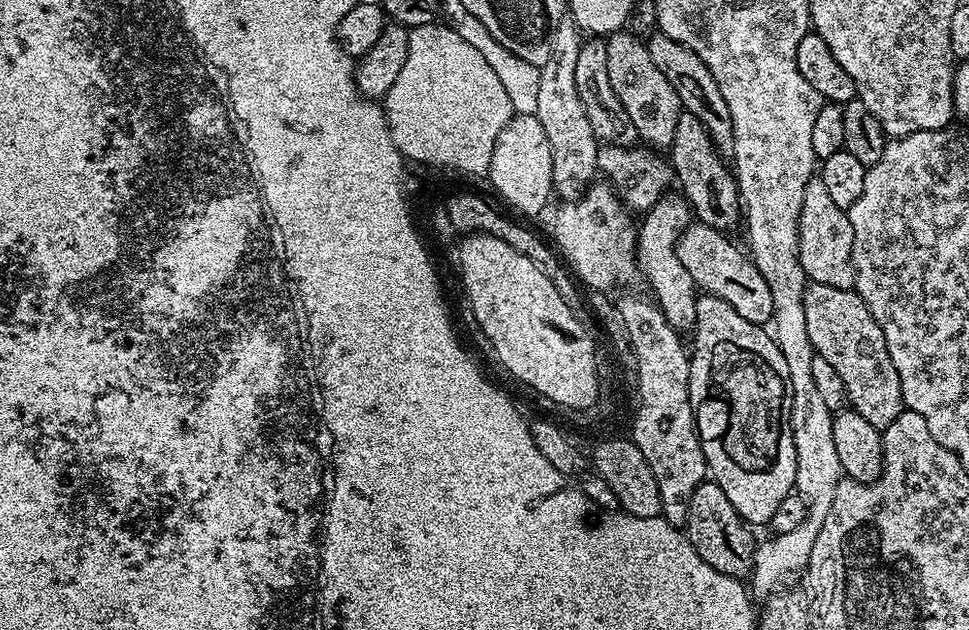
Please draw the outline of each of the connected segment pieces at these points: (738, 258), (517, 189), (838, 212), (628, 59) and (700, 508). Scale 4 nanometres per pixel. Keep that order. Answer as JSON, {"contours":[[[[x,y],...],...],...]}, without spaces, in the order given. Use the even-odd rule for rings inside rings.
{"contours":[[[[689,224],[676,243],[676,253],[684,267],[685,277],[701,293],[717,296],[722,298],[722,302],[734,306],[734,310],[738,310],[746,322],[767,325],[774,314],[774,298],[770,294],[770,286],[766,286],[766,278],[762,278],[762,270],[758,270],[751,255],[728,238],[725,233],[705,224]]],[[[513,115],[511,122],[498,134],[494,142],[494,154],[490,158],[487,179],[492,179],[496,192],[512,208],[517,208],[524,216],[536,216],[548,204],[548,199],[553,199],[552,191],[552,167],[554,158],[550,154],[550,138],[546,138],[546,130],[542,128],[542,122],[536,116]]],[[[813,178],[806,186],[806,194],[802,194],[802,214],[800,215],[800,261],[805,276],[814,284],[855,289],[853,246],[854,226],[850,226],[847,211],[830,199],[825,184],[819,178]]],[[[621,30],[611,33],[606,43],[608,45],[602,48],[602,54],[606,58],[606,70],[610,70],[610,84],[614,86],[614,94],[618,102],[622,102],[626,114],[630,114],[637,137],[653,149],[671,149],[682,111],[674,86],[666,80],[666,74],[654,66],[654,58],[650,58],[648,45],[641,37]]],[[[705,482],[692,497],[692,507],[688,510],[686,535],[690,546],[698,550],[702,562],[710,562],[714,570],[727,576],[744,578],[752,571],[752,563],[756,557],[757,537],[752,537],[753,529],[744,523],[738,510],[730,506],[726,494],[715,482]]]]}

